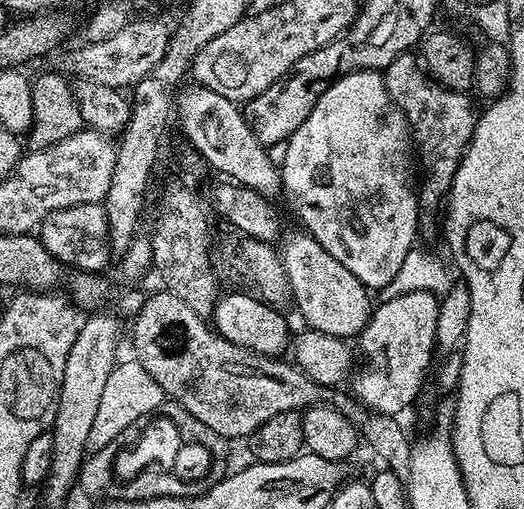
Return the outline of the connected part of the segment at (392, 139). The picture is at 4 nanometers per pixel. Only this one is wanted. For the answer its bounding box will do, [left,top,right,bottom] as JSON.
[280,69,420,290]

